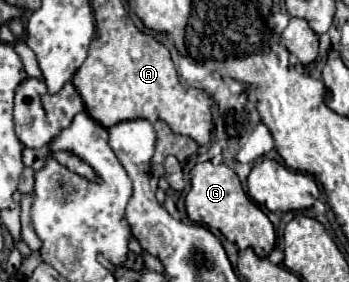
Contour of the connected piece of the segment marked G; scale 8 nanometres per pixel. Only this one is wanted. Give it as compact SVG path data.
M213 157L207 162L197 163L191 169L191 189L185 197L187 215L195 223L219 229L227 241L239 247L239 251L251 247L259 257L267 257L275 247L275 229L269 217L251 199L247 199L247 193L236 172L223 161L224 158Z

